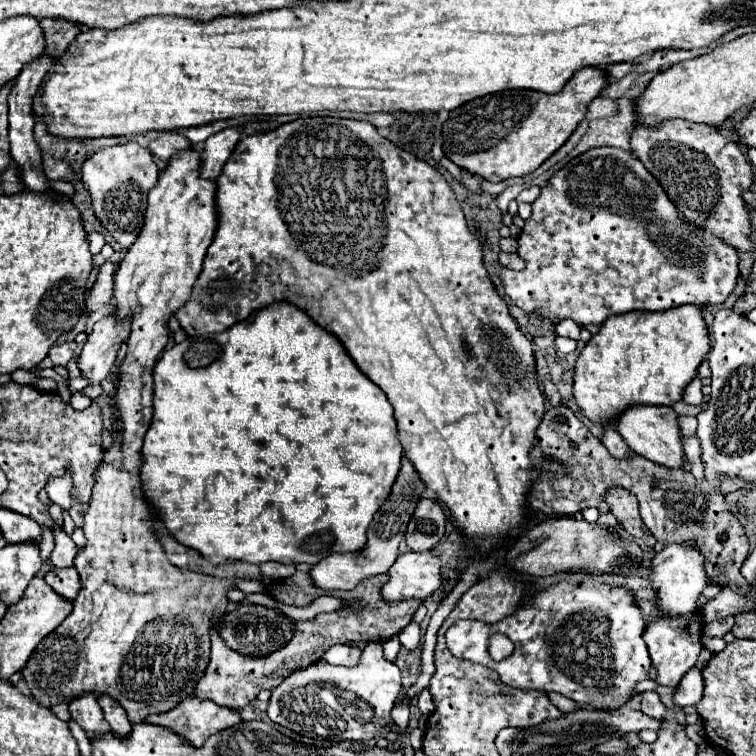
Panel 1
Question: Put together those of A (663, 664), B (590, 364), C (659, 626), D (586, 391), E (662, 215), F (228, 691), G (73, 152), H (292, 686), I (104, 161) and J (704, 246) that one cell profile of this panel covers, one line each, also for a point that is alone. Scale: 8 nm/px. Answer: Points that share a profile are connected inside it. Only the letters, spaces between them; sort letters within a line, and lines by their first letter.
A C
B D
E J
F
G
H
I

